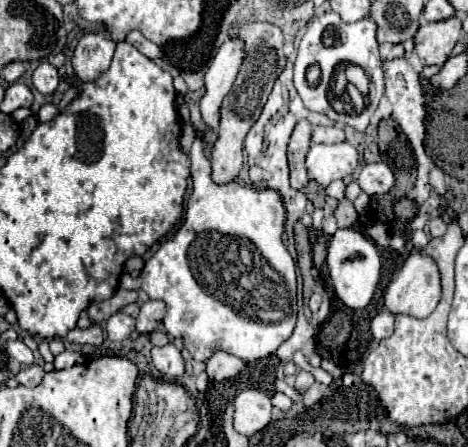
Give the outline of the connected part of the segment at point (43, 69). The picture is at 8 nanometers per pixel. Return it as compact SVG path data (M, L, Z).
M42 62L32 74L32 84L42 94L52 94L56 90L58 82L60 82L60 74L50 62Z

